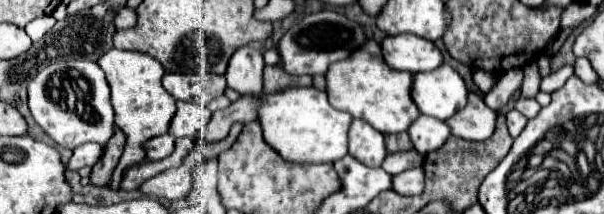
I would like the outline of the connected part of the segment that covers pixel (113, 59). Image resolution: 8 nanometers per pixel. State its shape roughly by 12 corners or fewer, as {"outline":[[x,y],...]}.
{"outline":[[110,49],[98,59],[126,135],[118,167],[144,161],[168,133],[174,99],[150,55]]}

